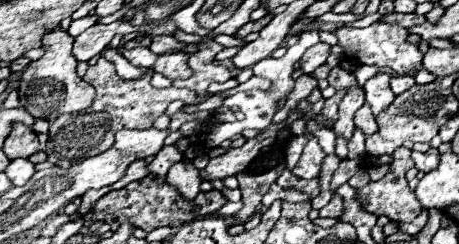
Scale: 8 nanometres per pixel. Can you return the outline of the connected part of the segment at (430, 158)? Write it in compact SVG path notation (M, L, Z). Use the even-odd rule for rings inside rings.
M430 149L430 151L418 153L422 159L416 159L418 156L416 153L419 151L412 150L411 157L414 161L415 167L419 171L424 171L424 173L428 173L428 171L432 171L434 167L438 167L438 163L440 163L440 153L438 153L438 149Z

